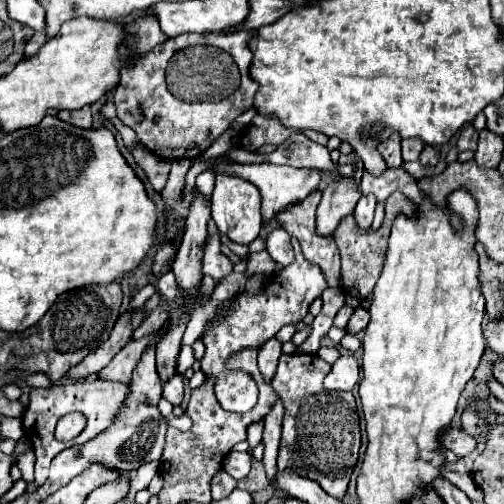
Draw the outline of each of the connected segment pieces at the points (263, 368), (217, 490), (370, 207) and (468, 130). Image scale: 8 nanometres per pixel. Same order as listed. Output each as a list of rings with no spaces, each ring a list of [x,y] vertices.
[[[276,338],[268,340],[264,344],[264,348],[260,348],[258,352],[258,368],[262,372],[262,378],[266,384],[272,382],[274,378],[274,372],[276,372],[276,366],[278,366],[278,358],[280,358],[280,342]]]
[[[218,470],[218,474],[214,474],[212,478],[212,498],[214,500],[226,498],[234,490],[234,486],[236,486],[236,480],[224,470]]]
[[[372,194],[362,196],[354,208],[354,220],[356,226],[364,232],[368,232],[372,228],[372,218],[374,218],[374,208],[376,208],[376,198],[372,198]]]
[[[470,124],[470,126],[466,126],[460,132],[460,138],[456,142],[456,148],[458,148],[458,152],[462,152],[462,150],[476,150],[476,144],[478,144],[478,132]]]

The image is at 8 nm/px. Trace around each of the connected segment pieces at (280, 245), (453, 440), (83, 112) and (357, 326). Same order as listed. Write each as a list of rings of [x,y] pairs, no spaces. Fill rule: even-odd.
[[[274,228],[268,236],[266,236],[266,252],[282,266],[288,266],[294,260],[294,252],[292,252],[292,242],[290,242],[290,234],[284,228]]]
[[[454,428],[454,430],[446,430],[446,434],[442,436],[442,442],[444,442],[444,448],[452,450],[456,456],[468,456],[472,450],[476,450],[476,440],[468,434],[464,434],[462,430]]]
[[[84,106],[80,110],[60,110],[58,114],[60,120],[64,122],[72,122],[74,126],[80,126],[80,128],[90,128],[92,126],[92,116],[90,116],[90,106]]]
[[[356,306],[352,318],[350,318],[348,326],[346,326],[346,332],[348,332],[348,334],[360,334],[360,332],[368,326],[368,320],[370,320],[368,310],[362,308],[362,306]]]

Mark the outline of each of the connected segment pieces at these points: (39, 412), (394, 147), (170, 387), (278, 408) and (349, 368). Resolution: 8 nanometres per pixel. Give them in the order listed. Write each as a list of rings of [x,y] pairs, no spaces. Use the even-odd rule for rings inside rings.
[[[84,380],[84,382],[66,382],[66,384],[58,384],[50,390],[42,390],[42,388],[32,388],[30,390],[30,404],[22,414],[22,426],[24,426],[24,436],[26,440],[32,444],[34,454],[36,454],[36,484],[44,484],[48,478],[48,468],[52,458],[76,444],[84,444],[92,438],[96,438],[96,434],[108,430],[108,426],[112,426],[112,420],[116,420],[116,414],[120,414],[120,410],[124,410],[124,400],[128,398],[128,384],[124,382],[102,382],[102,380]],[[68,412],[80,412],[86,416],[86,428],[70,442],[62,442],[58,446],[56,438],[54,438],[54,426],[58,422],[60,416],[68,414]]]
[[[392,134],[388,140],[378,144],[378,152],[382,154],[384,162],[388,168],[398,168],[402,166],[402,154],[400,154],[400,134]]]
[[[180,374],[172,376],[172,380],[168,380],[168,384],[164,386],[164,394],[162,394],[170,404],[182,404],[184,398],[184,378]]]
[[[276,398],[276,402],[272,404],[272,410],[268,412],[268,416],[264,420],[264,434],[262,434],[262,442],[264,442],[264,460],[262,462],[266,466],[268,482],[273,488],[276,488],[274,478],[275,471],[277,471],[278,442],[280,442],[282,416],[284,416],[284,404],[282,404],[280,398]]]
[[[340,356],[324,378],[328,390],[352,390],[358,384],[358,362],[354,356]]]

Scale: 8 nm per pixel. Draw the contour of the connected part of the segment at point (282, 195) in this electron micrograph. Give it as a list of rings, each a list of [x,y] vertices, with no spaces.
[[[216,164],[214,166],[216,172],[226,172],[226,174],[234,174],[240,176],[248,182],[252,182],[260,194],[262,194],[262,216],[264,220],[270,220],[274,214],[278,214],[280,210],[288,208],[290,204],[296,204],[300,200],[304,200],[320,182],[322,178],[322,170],[316,168],[292,168],[292,166],[274,166],[274,164]]]

